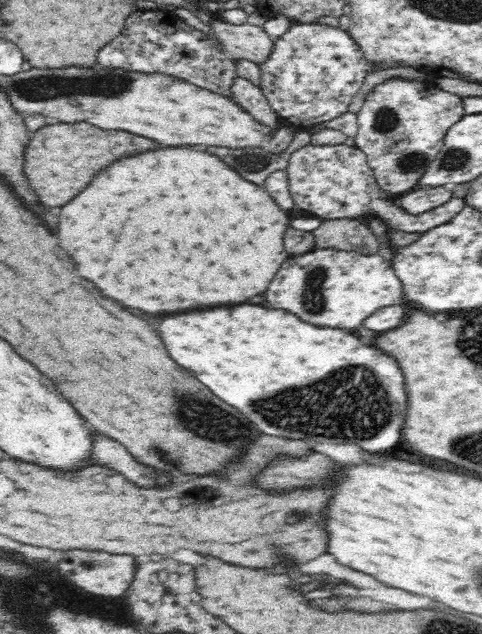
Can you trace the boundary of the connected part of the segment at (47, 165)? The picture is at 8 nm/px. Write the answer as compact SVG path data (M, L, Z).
M59 123L45 125L36 133L31 134L31 140L25 149L25 174L29 184L39 194L45 206L57 208L65 206L73 200L87 184L93 182L99 170L113 164L115 160L141 154L147 150L159 148L159 144L135 136L129 132L115 132L115 130L101 130L87 123Z

